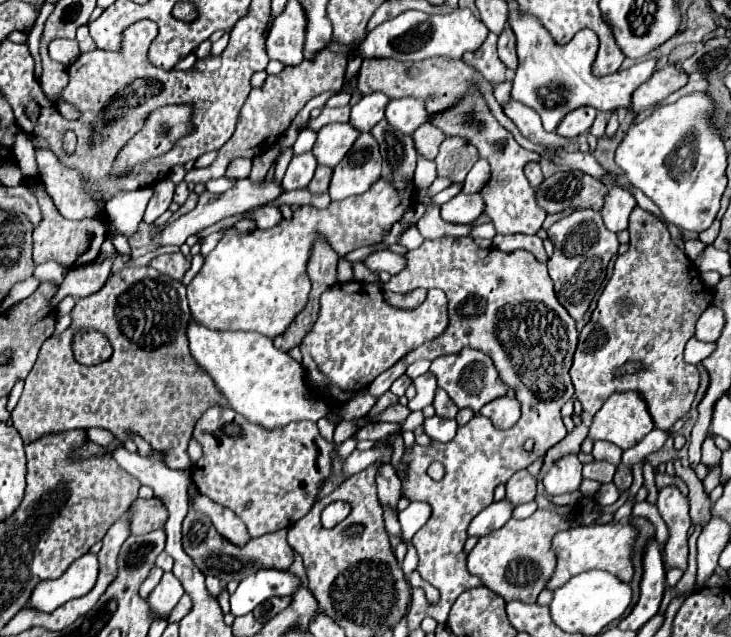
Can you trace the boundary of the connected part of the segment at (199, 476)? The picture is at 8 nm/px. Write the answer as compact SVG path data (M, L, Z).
M211 406L199 420L193 430L193 438L203 446L203 456L191 468L191 476L201 494L209 496L217 504L231 508L247 526L253 538L277 532L281 528L291 526L301 520L305 512L315 504L319 484L329 478L331 464L329 456L335 444L329 444L321 438L317 426L313 422L291 422L285 428L265 430L257 424L245 420L241 414L233 412L227 406Z

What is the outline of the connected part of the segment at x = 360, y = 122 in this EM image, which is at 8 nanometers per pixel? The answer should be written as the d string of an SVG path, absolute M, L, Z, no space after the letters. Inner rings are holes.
M375 92L369 96L363 96L353 108L351 108L351 120L349 124L357 128L359 132L371 132L371 128L383 120L383 112L387 106L387 98L383 92Z

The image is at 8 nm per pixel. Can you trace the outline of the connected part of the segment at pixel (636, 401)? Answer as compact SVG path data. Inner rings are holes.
M617 392L595 414L589 428L591 440L607 440L627 450L639 444L653 428L645 402L637 392Z

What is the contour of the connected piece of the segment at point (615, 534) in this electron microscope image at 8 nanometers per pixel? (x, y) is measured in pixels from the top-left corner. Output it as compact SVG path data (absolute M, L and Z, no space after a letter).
M591 524L591 526L577 526L563 530L555 534L553 538L553 552L557 556L557 568L553 576L547 582L547 590L555 590L561 584L569 582L575 574L587 572L587 570L605 570L617 576L623 582L629 582L633 576L633 566L631 566L631 544L635 540L635 528L631 524Z

